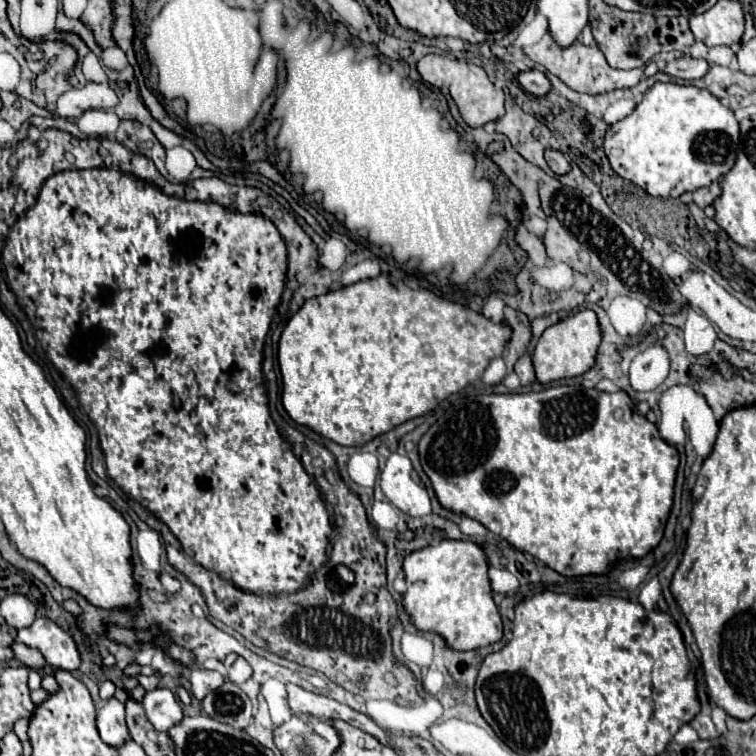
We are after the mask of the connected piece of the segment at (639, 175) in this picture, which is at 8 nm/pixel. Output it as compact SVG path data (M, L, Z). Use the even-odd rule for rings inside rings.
M656 83L628 117L608 127L604 153L622 179L642 187L648 195L680 197L726 175L736 161L738 139L740 131L734 113L706 89Z

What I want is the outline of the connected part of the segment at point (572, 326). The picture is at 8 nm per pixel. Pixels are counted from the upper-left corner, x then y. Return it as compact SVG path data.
M584 309L584 311L570 315L564 321L558 321L556 325L548 327L542 333L542 337L538 339L538 345L534 349L532 361L534 361L536 379L542 385L548 385L550 381L558 381L558 379L576 377L576 375L586 373L594 365L598 345L600 345L600 327L598 327L598 319L596 319L594 311Z

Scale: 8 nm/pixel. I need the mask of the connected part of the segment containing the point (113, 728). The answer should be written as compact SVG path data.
M110 697L104 701L104 705L98 709L96 723L98 723L102 741L108 745L116 747L130 737L124 721L124 703L120 703L116 697Z

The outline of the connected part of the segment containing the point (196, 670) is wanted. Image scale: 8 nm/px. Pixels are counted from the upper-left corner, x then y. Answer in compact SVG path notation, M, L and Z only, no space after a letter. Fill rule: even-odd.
M192 667L190 673L190 693L196 699L204 699L206 693L218 689L224 683L224 677L218 671L208 671L208 669L200 669L200 667Z

